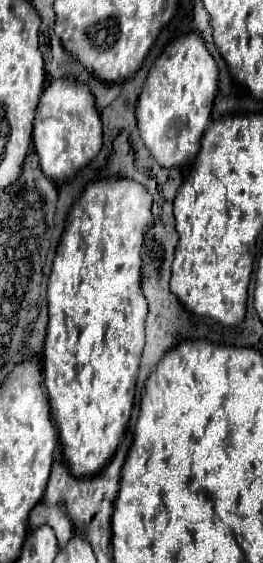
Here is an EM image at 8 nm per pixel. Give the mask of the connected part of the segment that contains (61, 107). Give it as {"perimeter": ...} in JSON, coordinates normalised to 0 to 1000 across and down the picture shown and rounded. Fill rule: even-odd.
{"perimeter":[[[274,137],[190,140],[129,204],[122,250],[167,311],[205,321],[251,321],[281,314],[304,297],[335,293],[388,261],[388,222],[342,155]]]}

